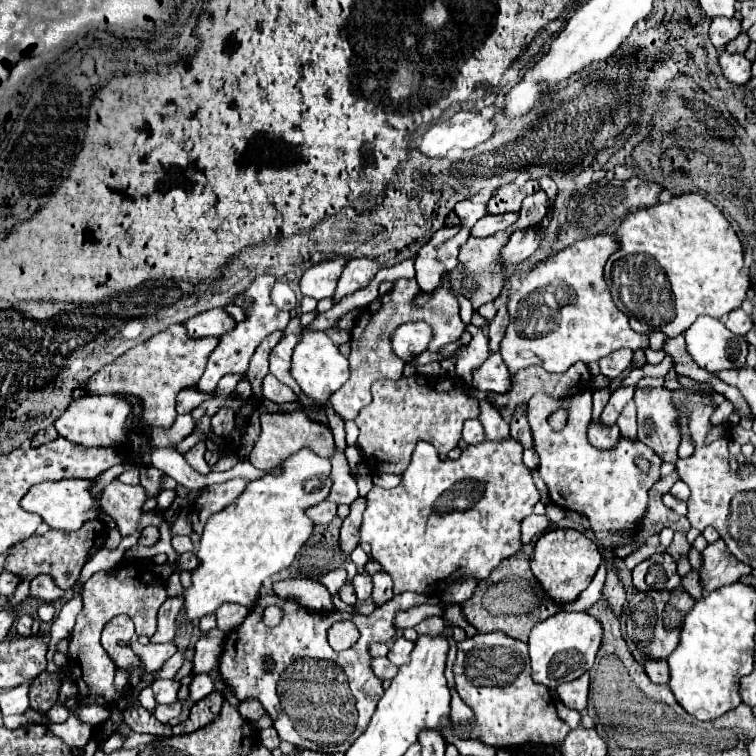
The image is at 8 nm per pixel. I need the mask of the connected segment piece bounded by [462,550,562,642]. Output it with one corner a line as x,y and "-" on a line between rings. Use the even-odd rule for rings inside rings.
524,550
506,558
502,564
498,564
492,570
492,574
486,580
482,580
476,586
472,598
468,598
462,604
464,618
480,634
504,632
510,638
518,638
518,640
526,642
528,632
532,630
534,624
538,624
540,620
546,620
548,616
554,616
556,612
560,612
562,604
554,602
552,598
546,598
546,592
542,590
542,586
538,586
536,578
532,576
530,560
532,560
530,554
524,552

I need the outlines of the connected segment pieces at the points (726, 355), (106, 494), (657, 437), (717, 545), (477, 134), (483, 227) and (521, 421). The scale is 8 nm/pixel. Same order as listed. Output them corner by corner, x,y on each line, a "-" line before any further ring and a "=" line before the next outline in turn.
700,316
686,332
686,350
700,368
716,374
720,370
742,370
748,356
748,340
732,334
718,318
=
118,478
104,488
100,498
102,510
114,518
122,536
128,536
136,530
144,502
146,502
146,492
140,484
126,485
=
638,388
634,394
634,400
638,406
638,440
650,446
664,462
676,462
678,460
676,448
680,442
680,422
678,420
682,412
680,412
680,406
674,402
672,392
666,388
664,390
662,388
656,388
656,390
=
716,540
714,544
708,544
706,550
702,552
702,568
700,568
700,578
702,578
702,588
712,592
716,588
722,588
726,584
738,582
740,576
750,574
752,568
748,564
738,562
726,548
726,544
=
456,112
450,120
432,124
418,148
428,158
442,158
452,148
468,150
486,142
492,138
494,130
496,122
492,118
484,118
478,112
=
514,212
496,214
496,216
488,214
488,216
480,218
480,220
474,224
472,234
474,234
474,236
478,236
478,238
486,238
486,236
490,236
490,234
496,234
496,232
500,232
500,230
508,228
508,226
510,226
510,224
514,224
516,220
518,220
518,214
514,214
=
526,402
516,408
516,412
514,412
512,420
510,420
510,436
518,438
524,448
530,448
532,446
532,442
530,442
532,434
530,434
530,424
526,420
526,408
528,408

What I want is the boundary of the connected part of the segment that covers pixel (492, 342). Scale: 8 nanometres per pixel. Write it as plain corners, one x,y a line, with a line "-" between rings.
502,304
498,314
496,314
496,318
488,326
488,348
490,348
490,352
500,350
500,340
504,338
506,324
508,324
508,312
506,312
506,306

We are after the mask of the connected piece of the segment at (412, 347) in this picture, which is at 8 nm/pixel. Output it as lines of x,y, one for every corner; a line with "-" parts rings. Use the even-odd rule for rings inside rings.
408,322
394,332
392,348
396,356
400,356
408,364
424,350
428,350
430,338
432,338
432,330
426,322

